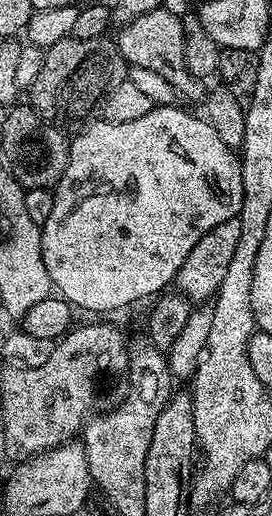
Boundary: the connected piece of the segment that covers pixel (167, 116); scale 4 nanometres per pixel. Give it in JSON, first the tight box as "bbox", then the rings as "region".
{"bbox":[40,105,243,311],"region":[[[154,105],[151,113],[139,117],[135,121],[123,121],[122,123],[96,121],[97,123],[91,124],[86,131],[79,132],[75,137],[72,136],[67,169],[53,191],[51,217],[47,217],[47,221],[40,224],[40,228],[41,256],[43,265],[49,274],[52,290],[60,298],[66,299],[74,308],[82,307],[85,311],[117,311],[120,307],[129,307],[132,303],[147,298],[148,295],[153,297],[164,292],[168,288],[165,286],[168,283],[170,286],[176,280],[183,261],[187,261],[187,253],[191,253],[191,249],[195,249],[195,245],[199,245],[199,237],[203,237],[208,231],[215,229],[215,225],[223,225],[223,221],[240,216],[243,201],[243,177],[238,152],[234,148],[228,147],[223,141],[223,137],[219,137],[219,133],[215,133],[215,129],[211,129],[208,119],[200,114],[197,115],[184,111],[179,105]]]}

